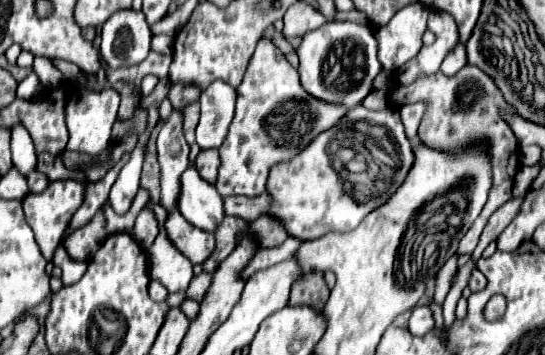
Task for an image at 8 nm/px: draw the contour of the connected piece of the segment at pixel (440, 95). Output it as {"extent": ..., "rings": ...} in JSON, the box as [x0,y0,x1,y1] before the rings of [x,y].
{"extent":[389,64,521,254],"rings":[[[471,64],[461,68],[451,78],[445,76],[443,72],[435,72],[429,76],[419,76],[409,86],[395,82],[395,86],[389,92],[389,106],[401,108],[401,106],[413,104],[413,102],[425,102],[427,104],[425,118],[421,120],[421,126],[419,126],[421,142],[427,142],[429,146],[437,146],[437,148],[441,146],[441,150],[447,150],[447,152],[461,150],[463,146],[469,146],[473,142],[487,142],[491,148],[493,186],[489,192],[489,200],[487,200],[483,212],[479,214],[479,218],[475,220],[475,224],[460,240],[457,251],[458,254],[471,254],[479,242],[489,216],[509,200],[509,194],[513,188],[513,178],[521,166],[519,164],[517,138],[511,132],[511,128],[507,126],[507,122],[501,120],[501,116],[499,116],[501,108],[511,112],[511,114],[513,114],[513,108],[503,100],[495,82],[485,72],[481,72],[477,66],[471,66]]]}

